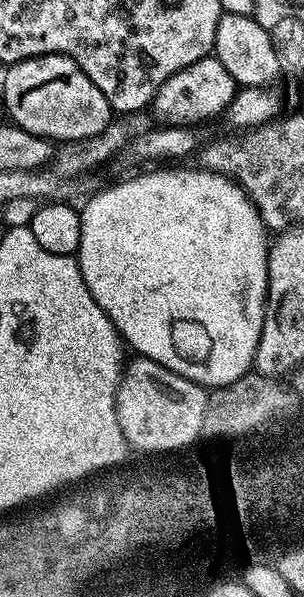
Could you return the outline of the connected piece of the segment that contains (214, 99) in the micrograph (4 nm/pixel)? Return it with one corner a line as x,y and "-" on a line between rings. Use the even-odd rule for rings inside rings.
215,55
204,56
198,62
178,70
157,90
156,97
150,105
150,112
157,116
161,125
170,128
186,128
189,126
200,126
215,116
223,117
228,111
229,102
236,97
238,85
236,80
218,62

